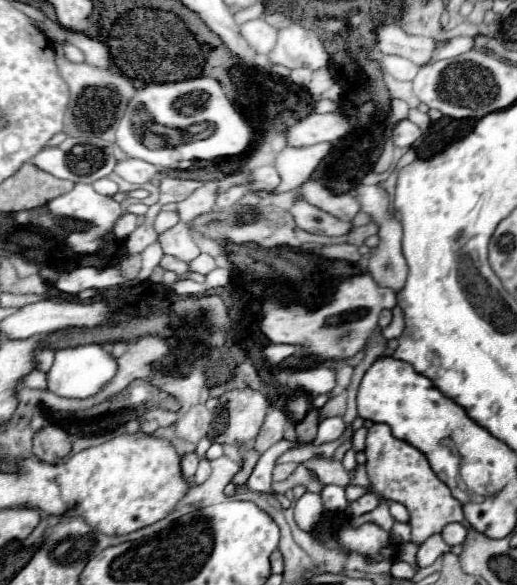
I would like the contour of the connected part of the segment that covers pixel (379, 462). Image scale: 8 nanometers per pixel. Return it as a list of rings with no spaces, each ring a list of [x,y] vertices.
[[[373,424],[369,428],[365,454],[367,454],[365,466],[367,476],[371,480],[371,490],[379,492],[383,498],[401,502],[409,510],[411,542],[423,544],[429,536],[439,534],[447,522],[463,522],[461,504],[453,498],[447,484],[437,478],[437,474],[427,462],[427,456],[415,446],[391,436],[391,428],[387,424]]]

